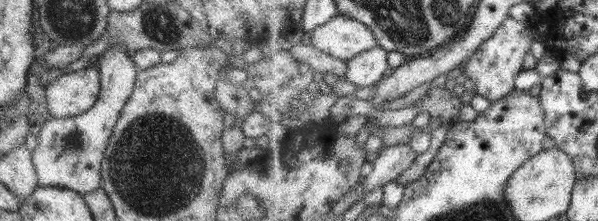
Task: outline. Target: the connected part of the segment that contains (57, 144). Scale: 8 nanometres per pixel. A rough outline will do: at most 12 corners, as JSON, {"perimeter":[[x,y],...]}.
{"perimeter":[[131,51],[93,62],[94,105],[51,117],[31,151],[38,187],[100,186],[104,150],[132,94]]}

